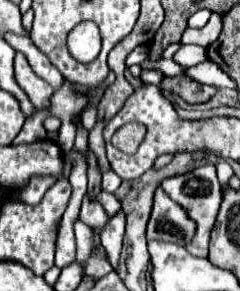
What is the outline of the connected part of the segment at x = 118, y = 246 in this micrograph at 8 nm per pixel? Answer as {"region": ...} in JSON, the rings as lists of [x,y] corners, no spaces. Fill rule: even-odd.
{"region":[[[120,209],[108,223],[108,227],[104,227],[102,233],[102,245],[108,253],[108,261],[112,263],[114,271],[118,266],[118,259],[120,259],[122,249],[122,237],[124,237],[124,227],[126,227],[126,217],[124,211]]]}

